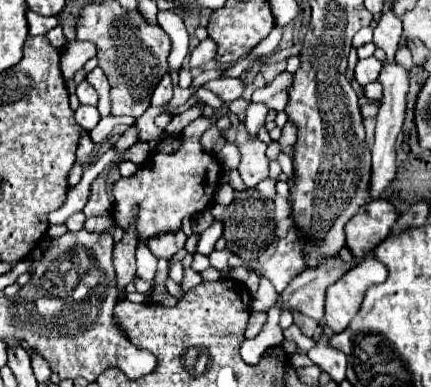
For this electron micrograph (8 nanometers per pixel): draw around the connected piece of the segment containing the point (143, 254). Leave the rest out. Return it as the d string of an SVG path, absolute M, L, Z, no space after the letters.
M139 245L137 247L137 277L141 277L143 281L153 281L155 271L157 271L157 259L153 257L147 245Z

